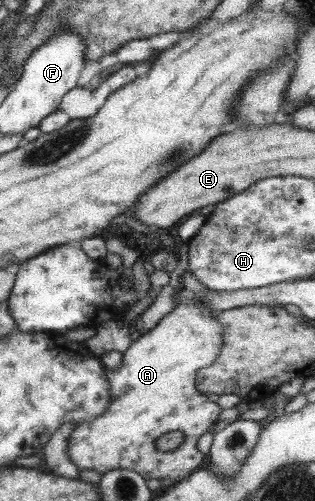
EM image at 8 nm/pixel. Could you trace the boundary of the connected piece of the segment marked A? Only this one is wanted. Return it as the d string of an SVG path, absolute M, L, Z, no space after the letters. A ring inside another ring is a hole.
M181 294L174 298L173 310L165 314L153 328L139 336L135 341L131 341L127 350L122 352L121 363L115 369L105 370L105 378L109 382L109 406L103 414L95 416L89 422L77 424L75 430L71 432L67 440L67 457L79 470L95 470L103 475L109 470L125 469L131 470L142 476L144 480L148 478L169 477L169 480L183 480L195 469L200 469L206 460L206 456L201 454L195 443L199 436L205 434L209 426L217 421L220 413L219 406L215 402L209 402L206 395L201 395L195 391L195 373L200 368L211 365L221 349L221 324L213 310L205 308L199 304L198 294L191 296ZM179 430L185 438L179 448L171 450L165 455L157 453L154 442L167 432Z

